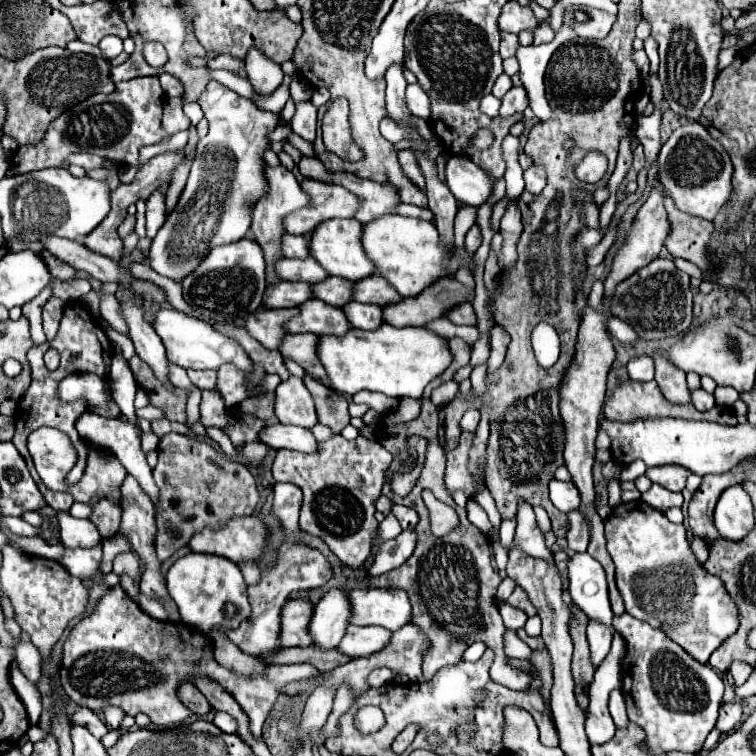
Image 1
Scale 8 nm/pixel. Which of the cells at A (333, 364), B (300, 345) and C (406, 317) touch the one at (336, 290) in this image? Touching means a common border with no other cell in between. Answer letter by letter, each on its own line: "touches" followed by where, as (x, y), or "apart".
A: apart
B: apart
C: apart

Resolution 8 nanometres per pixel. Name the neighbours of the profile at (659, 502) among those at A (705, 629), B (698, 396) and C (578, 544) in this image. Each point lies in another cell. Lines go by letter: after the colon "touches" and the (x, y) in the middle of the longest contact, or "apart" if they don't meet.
A: touches (652, 507)
B: apart
C: apart

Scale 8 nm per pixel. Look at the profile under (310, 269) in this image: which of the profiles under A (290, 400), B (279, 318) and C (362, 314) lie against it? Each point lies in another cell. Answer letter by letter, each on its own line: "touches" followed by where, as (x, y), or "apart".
A: apart
B: apart
C: apart

